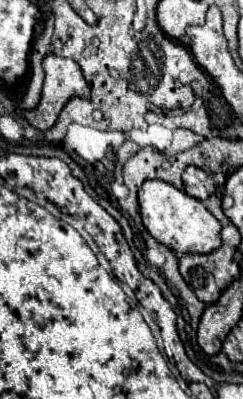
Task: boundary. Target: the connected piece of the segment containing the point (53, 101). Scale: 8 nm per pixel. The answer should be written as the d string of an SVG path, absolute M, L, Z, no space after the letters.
M47 54L43 60L45 84L37 108L25 110L23 116L37 128L49 130L61 112L61 108L73 96L89 98L89 84L85 82L81 68L75 60L57 54Z

